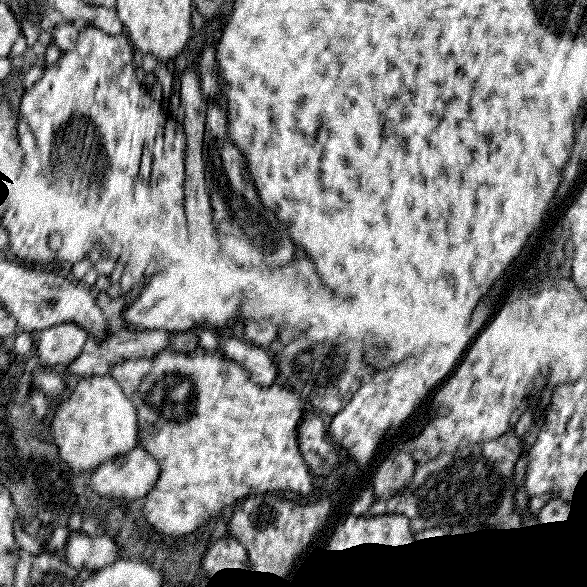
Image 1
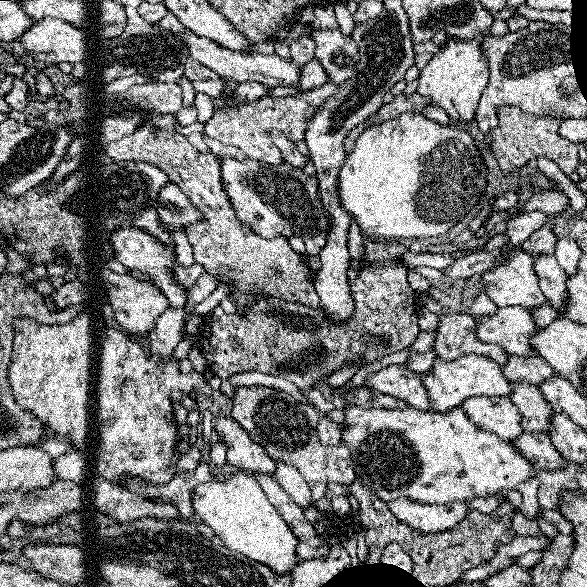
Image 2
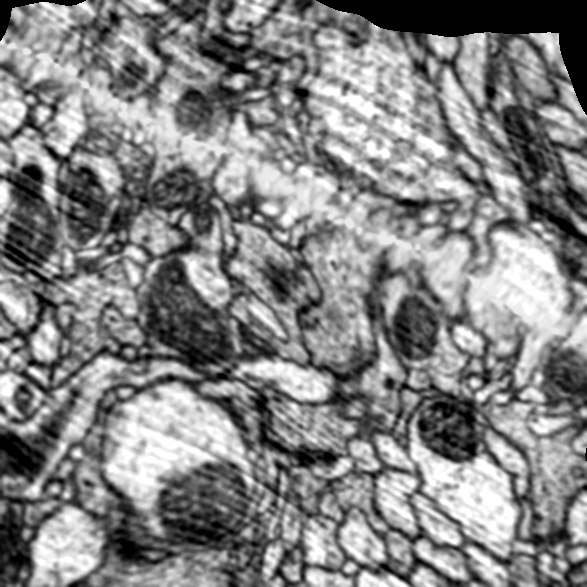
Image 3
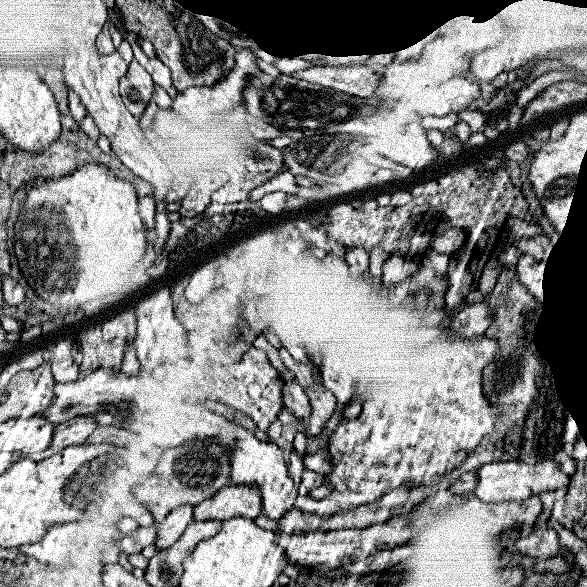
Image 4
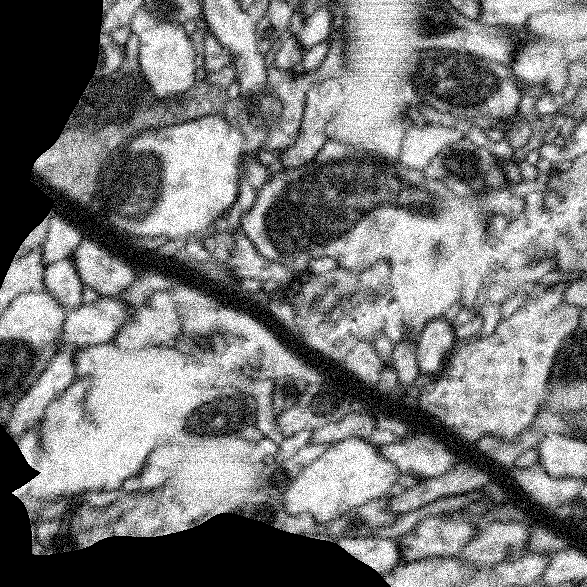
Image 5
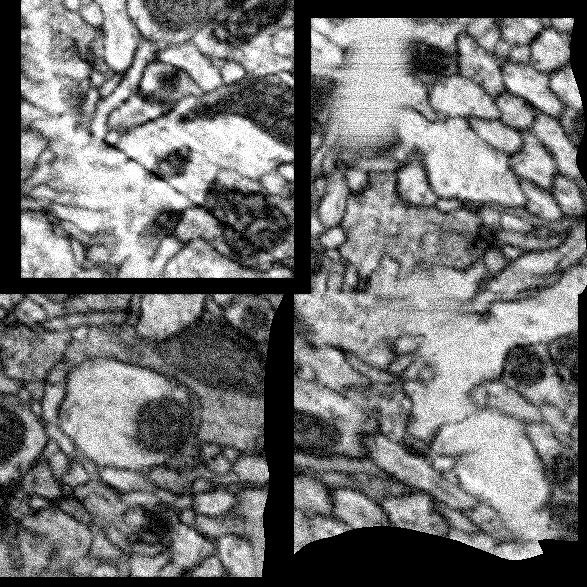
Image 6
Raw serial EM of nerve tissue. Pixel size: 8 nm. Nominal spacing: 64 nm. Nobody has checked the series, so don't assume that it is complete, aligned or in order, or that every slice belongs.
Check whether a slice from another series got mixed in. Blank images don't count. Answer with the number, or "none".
1

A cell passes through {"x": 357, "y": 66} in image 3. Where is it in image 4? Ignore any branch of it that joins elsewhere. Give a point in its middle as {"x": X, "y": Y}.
{"x": 418, "y": 427}

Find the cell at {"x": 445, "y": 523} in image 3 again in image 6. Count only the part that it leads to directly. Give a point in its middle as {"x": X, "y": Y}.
{"x": 500, "y": 138}

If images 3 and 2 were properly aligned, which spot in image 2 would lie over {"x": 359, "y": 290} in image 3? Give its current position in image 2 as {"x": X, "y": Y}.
{"x": 247, "y": 371}

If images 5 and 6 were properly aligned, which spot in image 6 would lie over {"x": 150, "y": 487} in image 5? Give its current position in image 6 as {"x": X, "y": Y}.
{"x": 407, "y": 209}

